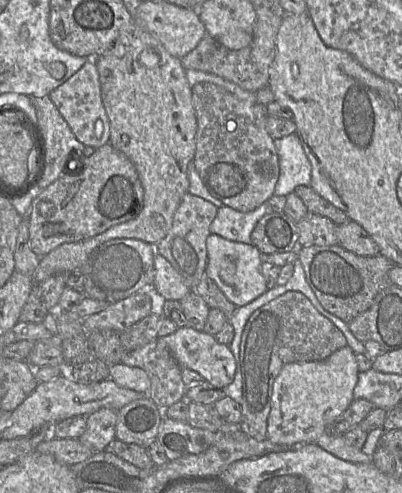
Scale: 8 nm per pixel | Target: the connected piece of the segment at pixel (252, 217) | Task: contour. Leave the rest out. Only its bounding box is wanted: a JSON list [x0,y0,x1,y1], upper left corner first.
[210,202,273,245]

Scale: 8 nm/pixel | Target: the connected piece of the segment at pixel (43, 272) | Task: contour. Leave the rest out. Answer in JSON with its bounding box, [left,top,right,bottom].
[33,18,197,284]

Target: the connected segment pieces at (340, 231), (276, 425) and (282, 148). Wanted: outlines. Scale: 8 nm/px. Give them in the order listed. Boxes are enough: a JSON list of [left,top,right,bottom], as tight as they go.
[[335,221,379,256],[267,345,373,463],[274,134,311,196]]

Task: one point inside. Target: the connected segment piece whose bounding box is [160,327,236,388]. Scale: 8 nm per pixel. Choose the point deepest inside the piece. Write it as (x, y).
(196, 350)

